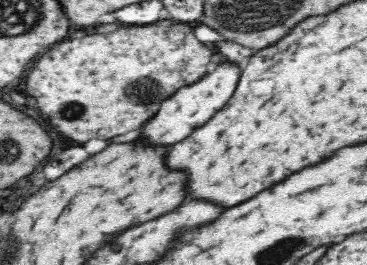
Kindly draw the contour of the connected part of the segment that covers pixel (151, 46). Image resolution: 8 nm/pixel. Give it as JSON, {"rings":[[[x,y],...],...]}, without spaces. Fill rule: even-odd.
{"rings":[[[147,25],[147,27],[119,27],[113,33],[99,33],[99,35],[87,35],[83,39],[71,39],[71,41],[63,41],[57,43],[51,51],[47,51],[45,55],[41,55],[41,59],[37,59],[37,65],[27,73],[27,89],[29,95],[33,95],[37,99],[39,109],[49,117],[51,125],[61,131],[65,137],[85,143],[89,139],[111,139],[115,135],[125,135],[129,131],[139,129],[143,123],[147,123],[147,119],[151,119],[151,115],[155,115],[155,111],[159,111],[159,103],[163,103],[163,99],[167,99],[167,95],[175,95],[177,89],[191,85],[195,81],[199,81],[205,73],[207,73],[207,63],[209,57],[213,55],[213,51],[209,47],[203,45],[201,41],[197,41],[197,37],[193,35],[193,29],[189,25]]]}

